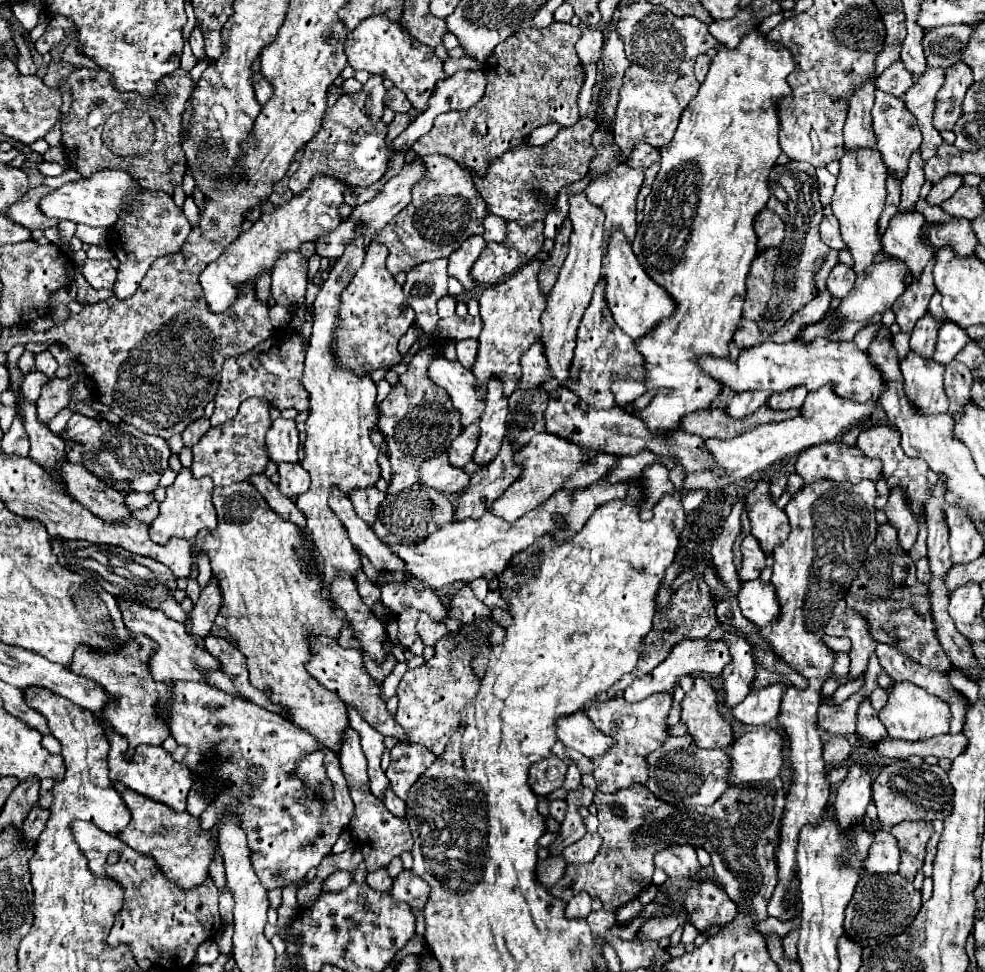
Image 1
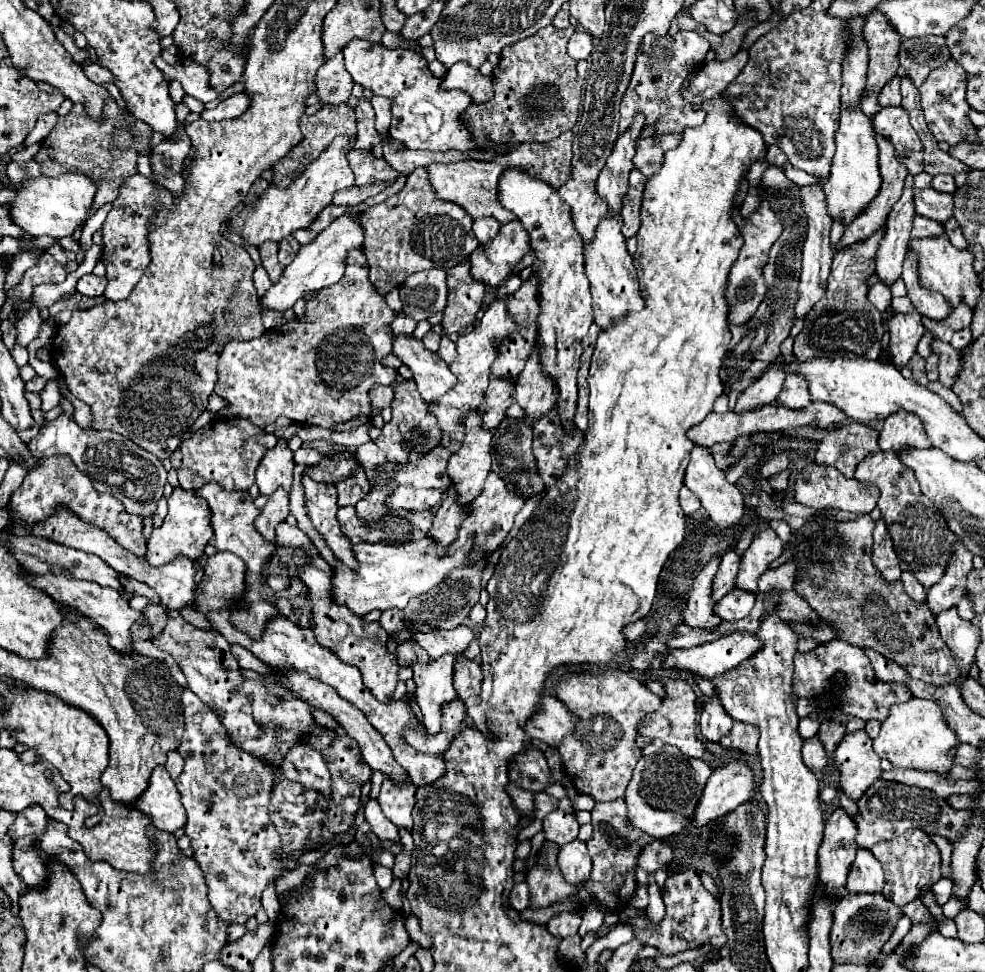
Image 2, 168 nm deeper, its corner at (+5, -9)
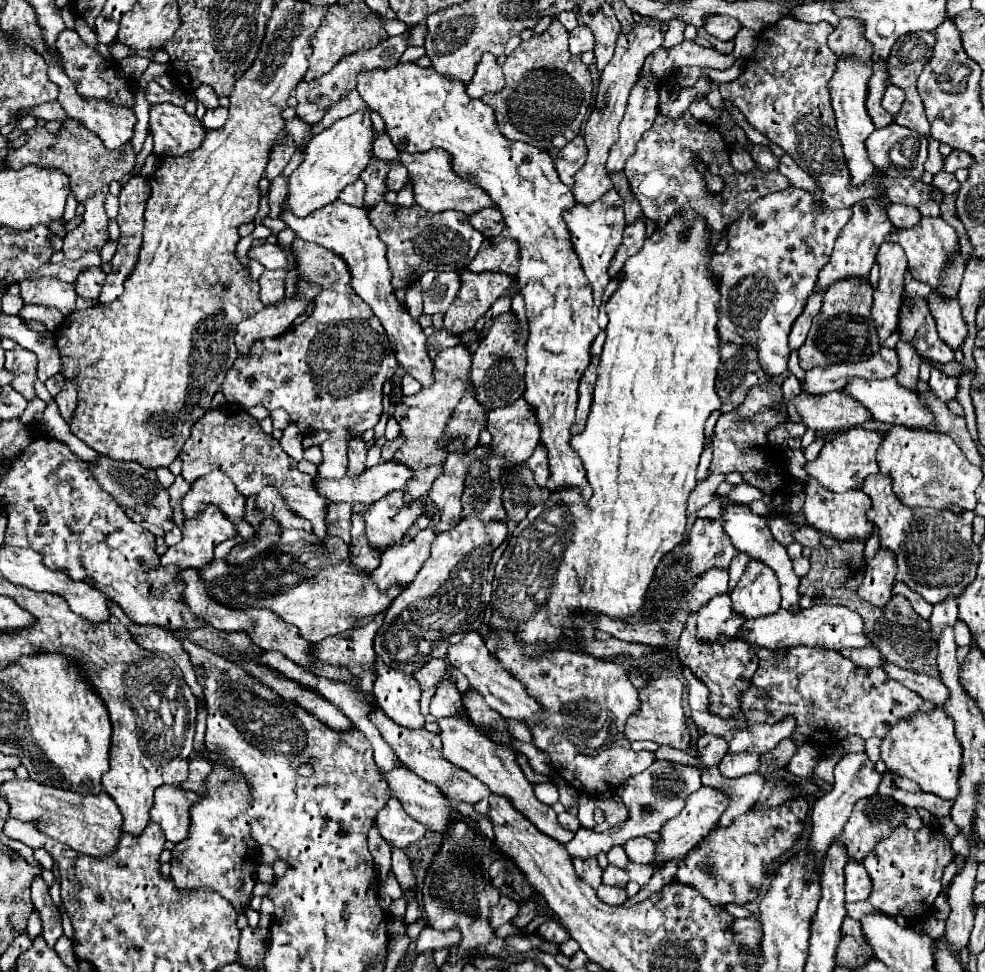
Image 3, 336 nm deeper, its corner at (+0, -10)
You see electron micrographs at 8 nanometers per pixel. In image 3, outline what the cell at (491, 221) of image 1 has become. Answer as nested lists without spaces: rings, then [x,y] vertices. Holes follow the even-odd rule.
[[[495,208],[479,210],[477,214],[471,214],[469,218],[471,218],[473,228],[479,230],[485,238],[495,238],[503,230],[503,218],[501,218],[499,210],[495,210]]]

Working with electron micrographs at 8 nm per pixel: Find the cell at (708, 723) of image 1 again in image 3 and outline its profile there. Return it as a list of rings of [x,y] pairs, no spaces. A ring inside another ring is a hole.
[[[657,678],[649,680],[647,688],[639,690],[641,708],[635,716],[631,716],[625,724],[627,738],[633,740],[653,740],[657,744],[667,744],[677,750],[689,750],[691,748],[691,736],[687,730],[687,716],[683,710],[683,694],[685,686],[679,678]]]

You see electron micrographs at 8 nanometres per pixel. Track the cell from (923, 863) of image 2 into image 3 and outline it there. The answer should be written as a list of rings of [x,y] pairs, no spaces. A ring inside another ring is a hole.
[[[905,826],[893,830],[891,836],[881,840],[875,850],[863,860],[863,866],[873,880],[869,902],[877,910],[887,914],[923,918],[931,910],[937,894],[941,892],[943,868],[953,858],[955,854],[951,850],[951,842],[939,830],[931,830],[927,826],[917,832],[911,832]]]

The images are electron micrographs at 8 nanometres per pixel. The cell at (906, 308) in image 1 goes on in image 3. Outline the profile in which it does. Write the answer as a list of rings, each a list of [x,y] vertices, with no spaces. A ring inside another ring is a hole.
[[[903,340],[897,342],[895,350],[899,354],[899,374],[895,374],[895,380],[905,388],[915,390],[919,366],[921,366],[923,358],[921,358],[921,354],[915,354],[915,350],[911,350],[911,346],[907,346]]]

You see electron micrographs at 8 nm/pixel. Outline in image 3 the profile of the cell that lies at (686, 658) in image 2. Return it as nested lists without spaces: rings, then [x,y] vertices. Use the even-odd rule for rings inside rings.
[[[813,606],[799,612],[779,610],[779,614],[769,614],[767,618],[755,618],[751,622],[745,622],[739,630],[739,638],[745,640],[753,648],[789,648],[789,646],[817,646],[827,650],[845,650],[845,648],[863,648],[869,644],[865,632],[863,632],[863,618],[845,606]]]

